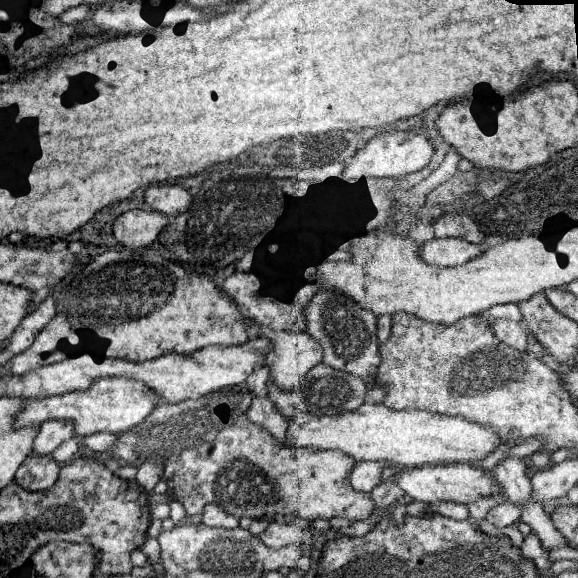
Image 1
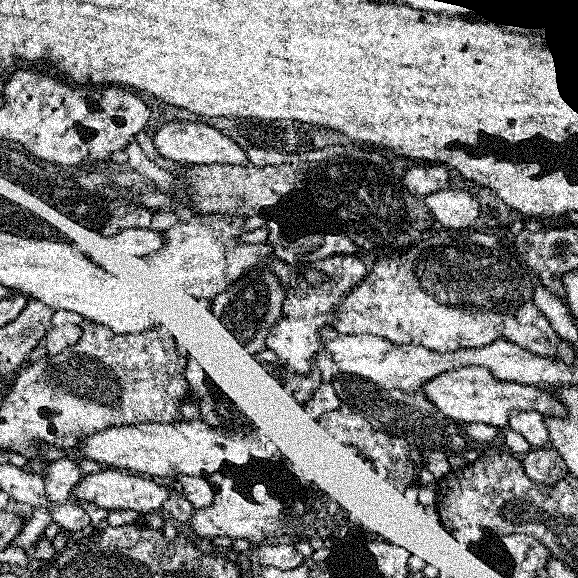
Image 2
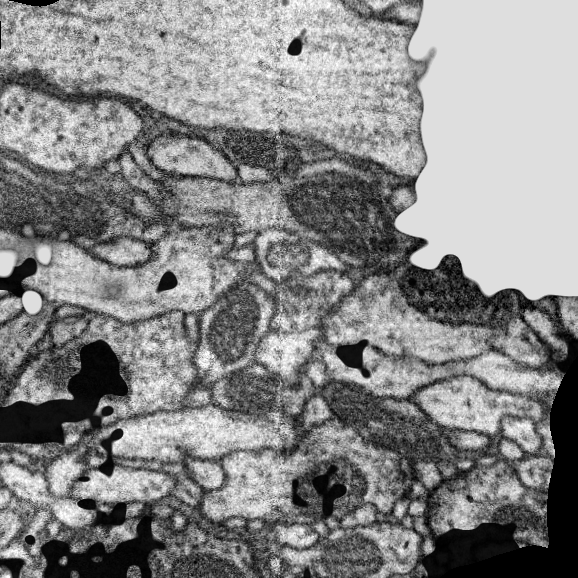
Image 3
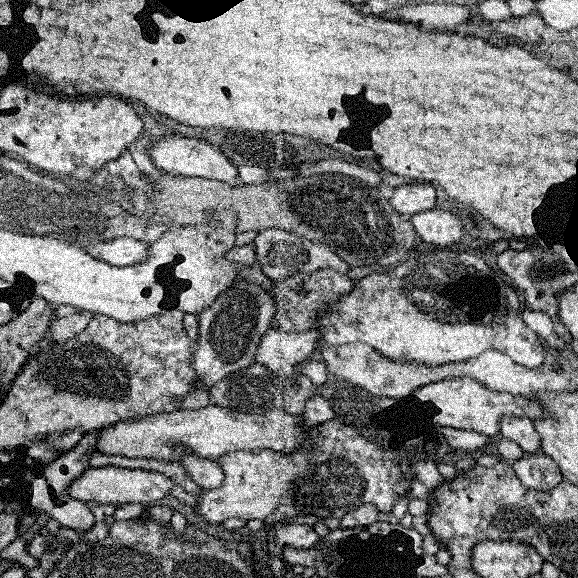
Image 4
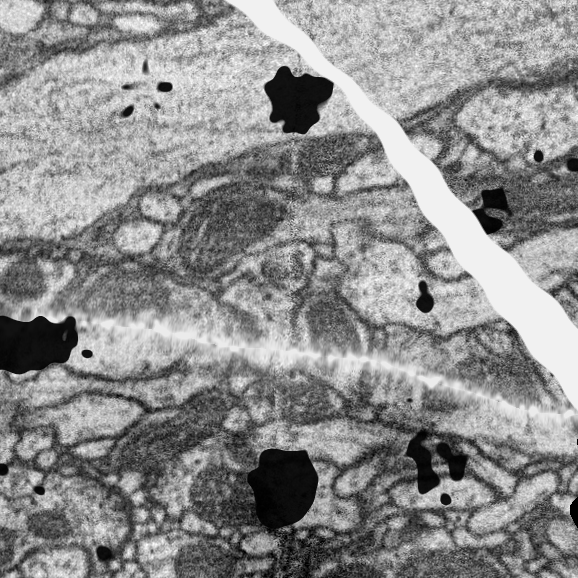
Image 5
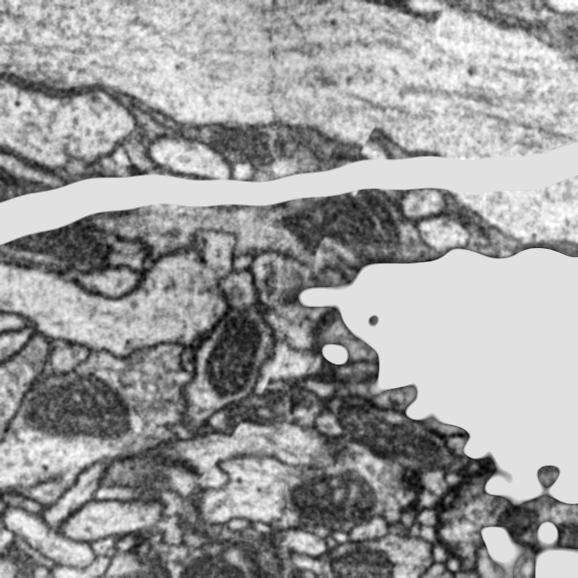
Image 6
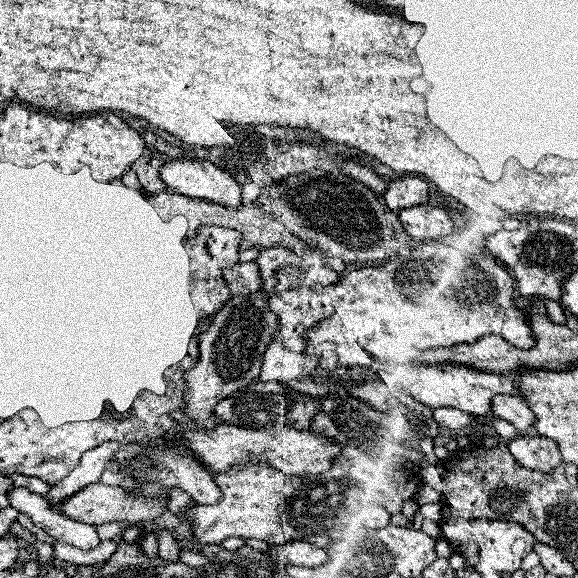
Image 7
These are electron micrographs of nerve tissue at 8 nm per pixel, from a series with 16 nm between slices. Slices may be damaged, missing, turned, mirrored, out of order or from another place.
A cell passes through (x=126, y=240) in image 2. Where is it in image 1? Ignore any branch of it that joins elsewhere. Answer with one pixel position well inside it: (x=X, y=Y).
(x=450, y=253)

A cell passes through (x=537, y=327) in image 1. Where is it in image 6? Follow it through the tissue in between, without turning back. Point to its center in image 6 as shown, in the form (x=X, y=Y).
(x=11, y=380)

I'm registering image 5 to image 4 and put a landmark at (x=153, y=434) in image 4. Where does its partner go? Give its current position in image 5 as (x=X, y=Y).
(x=402, y=444)

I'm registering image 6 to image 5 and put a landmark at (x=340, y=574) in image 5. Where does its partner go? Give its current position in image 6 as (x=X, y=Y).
(x=222, y=564)

